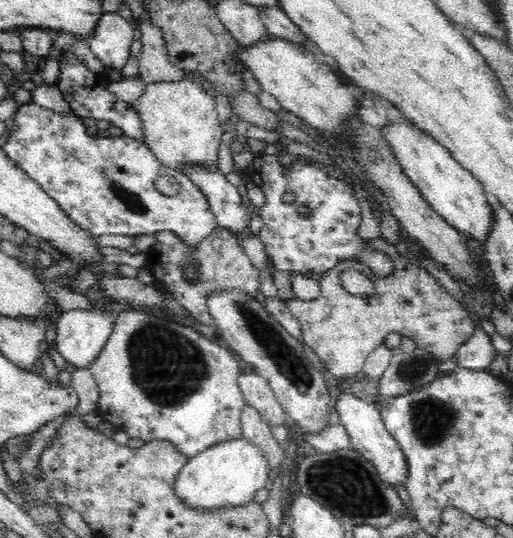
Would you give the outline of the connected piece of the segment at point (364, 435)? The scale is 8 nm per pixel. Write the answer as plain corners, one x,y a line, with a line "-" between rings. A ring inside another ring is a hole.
342,393
336,403
336,412
339,415
339,424
344,426
353,447
376,467
380,480
394,487
398,483
404,484
408,475
406,456
391,433
388,433
379,413
379,405
366,403
364,399
358,399
351,393

